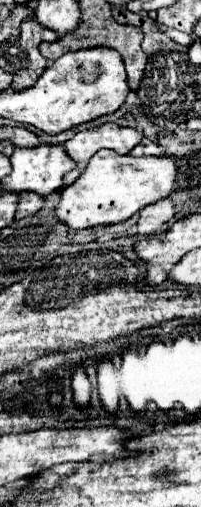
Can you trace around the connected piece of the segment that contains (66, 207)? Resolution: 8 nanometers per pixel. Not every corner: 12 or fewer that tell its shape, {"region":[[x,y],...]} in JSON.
{"region":[[100,149],[62,189],[72,229],[112,225],[176,191],[176,157]]}

